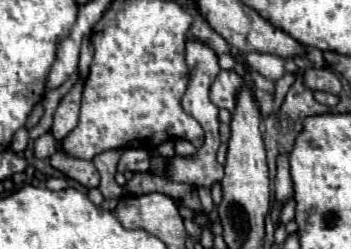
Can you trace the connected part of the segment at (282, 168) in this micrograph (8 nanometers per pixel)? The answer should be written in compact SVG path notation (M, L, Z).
M281 155L277 159L277 177L275 177L275 199L285 205L293 195L293 183L289 175L289 157Z

